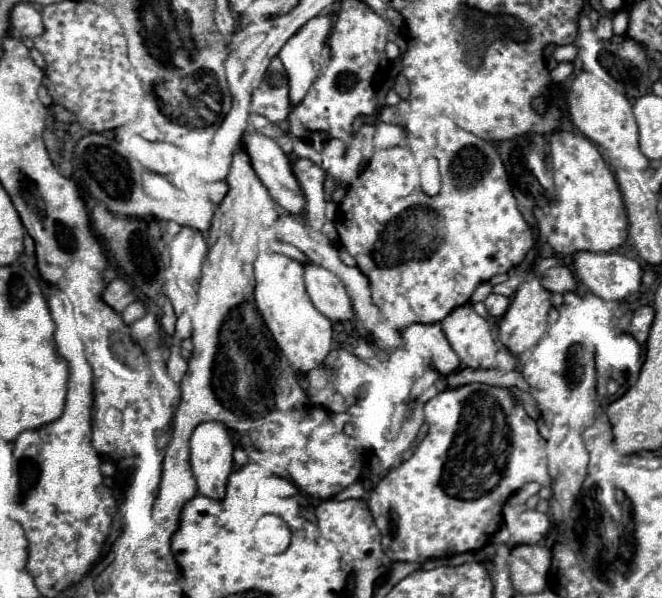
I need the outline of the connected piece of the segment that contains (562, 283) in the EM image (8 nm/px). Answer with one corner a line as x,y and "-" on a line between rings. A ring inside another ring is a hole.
567,265
547,269
541,277
541,283
545,289
549,289
549,293
565,293
575,289
575,277

